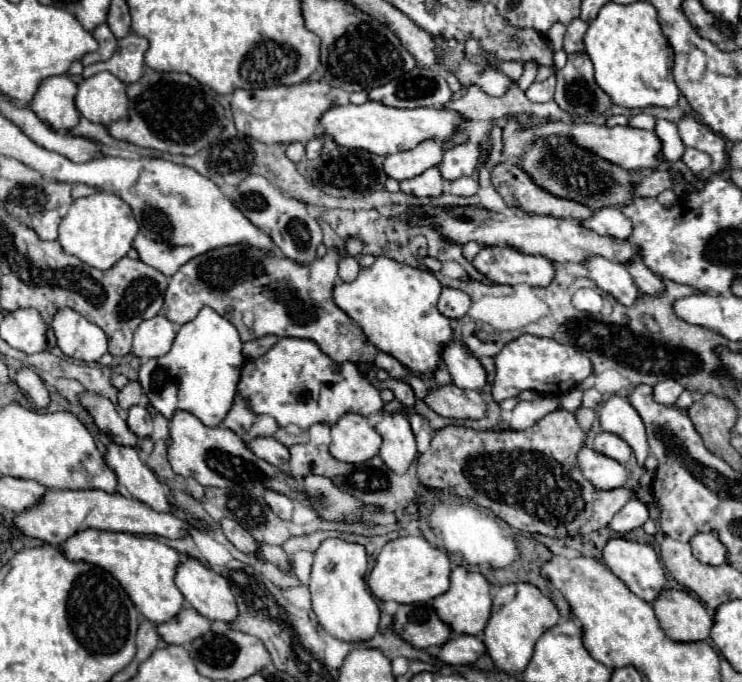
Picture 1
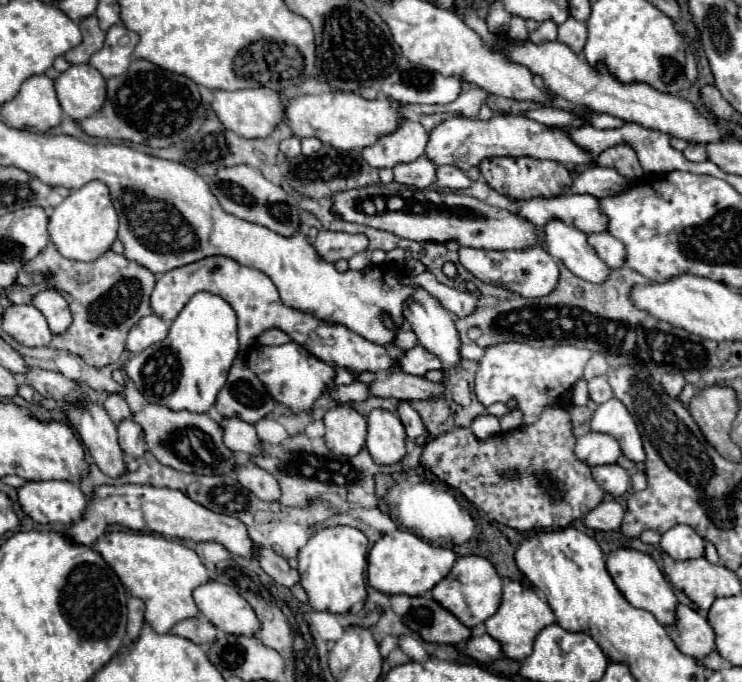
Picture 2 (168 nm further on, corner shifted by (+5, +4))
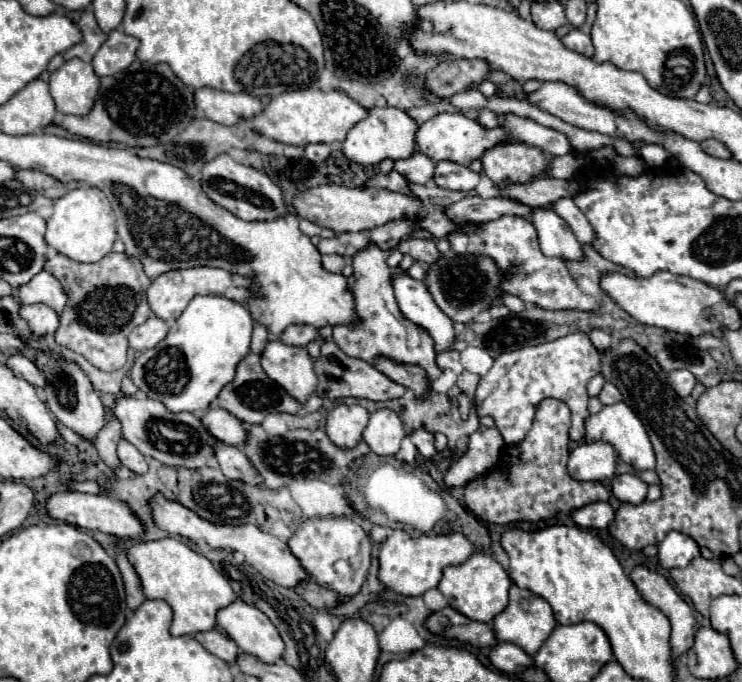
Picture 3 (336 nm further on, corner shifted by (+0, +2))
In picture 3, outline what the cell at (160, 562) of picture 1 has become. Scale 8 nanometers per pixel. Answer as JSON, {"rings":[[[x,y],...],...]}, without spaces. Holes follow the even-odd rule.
{"rings":[[[163,538],[155,542],[141,542],[127,550],[127,558],[141,578],[145,598],[165,600],[173,608],[173,636],[195,636],[197,632],[213,630],[217,626],[217,612],[237,598],[225,576],[219,574],[205,556],[193,552],[181,540]]]}

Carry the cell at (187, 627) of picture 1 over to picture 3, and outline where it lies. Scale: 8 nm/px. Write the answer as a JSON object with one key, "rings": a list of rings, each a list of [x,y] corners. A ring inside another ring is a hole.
{"rings":[[[219,630],[199,632],[195,634],[195,640],[199,640],[199,644],[203,644],[207,652],[211,652],[213,656],[219,656],[227,664],[235,664],[235,656],[239,656],[239,646]]]}

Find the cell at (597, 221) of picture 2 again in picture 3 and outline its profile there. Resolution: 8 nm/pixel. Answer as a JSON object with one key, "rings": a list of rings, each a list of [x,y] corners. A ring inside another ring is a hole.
{"rings":[[[471,196],[471,198],[463,198],[457,204],[453,204],[451,208],[447,208],[447,218],[453,224],[483,224],[489,220],[497,220],[499,216],[505,214],[513,214],[513,216],[525,216],[529,218],[531,208],[525,204],[519,204],[515,200],[507,200],[507,198],[489,198],[483,200],[479,196]]]}

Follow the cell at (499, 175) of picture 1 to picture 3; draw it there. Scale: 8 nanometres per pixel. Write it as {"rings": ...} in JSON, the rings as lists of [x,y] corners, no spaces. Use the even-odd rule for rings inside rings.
{"rings":[[[505,140],[489,148],[481,156],[481,162],[483,162],[483,172],[497,186],[527,182],[537,176],[543,176],[549,164],[539,148],[517,140]]]}

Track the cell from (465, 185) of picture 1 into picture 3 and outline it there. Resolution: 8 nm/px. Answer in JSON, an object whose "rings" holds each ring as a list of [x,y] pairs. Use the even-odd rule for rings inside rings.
{"rings":[[[443,160],[435,166],[433,182],[445,190],[475,190],[475,186],[479,184],[479,178],[481,174],[469,170],[467,166]]]}

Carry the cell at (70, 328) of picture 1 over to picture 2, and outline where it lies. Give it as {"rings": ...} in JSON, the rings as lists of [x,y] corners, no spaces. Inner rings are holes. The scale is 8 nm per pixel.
{"rings":[[[58,290],[38,292],[34,296],[32,304],[46,316],[52,334],[64,334],[70,328],[72,314],[70,314],[68,302],[62,298],[62,294]]]}

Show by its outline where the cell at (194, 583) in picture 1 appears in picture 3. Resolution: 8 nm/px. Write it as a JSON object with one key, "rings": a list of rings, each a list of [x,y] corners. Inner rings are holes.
{"rings":[[[241,598],[219,610],[217,624],[237,642],[243,652],[259,658],[265,664],[277,662],[285,652],[285,644],[271,620],[255,606],[245,604]]]}

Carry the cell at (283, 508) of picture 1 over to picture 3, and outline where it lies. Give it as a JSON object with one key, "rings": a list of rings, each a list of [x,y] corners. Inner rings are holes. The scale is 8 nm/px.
{"rings":[[[223,442],[215,444],[215,458],[221,466],[221,472],[231,480],[243,480],[247,484],[259,484],[261,476],[255,472],[241,446],[229,446]]]}

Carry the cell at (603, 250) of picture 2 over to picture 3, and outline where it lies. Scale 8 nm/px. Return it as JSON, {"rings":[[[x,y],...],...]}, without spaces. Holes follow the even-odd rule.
{"rings":[[[563,198],[557,200],[555,204],[551,204],[551,208],[569,224],[569,228],[573,230],[575,238],[583,244],[591,244],[593,242],[593,228],[587,222],[587,218],[583,216],[583,212],[573,204],[571,198]]]}

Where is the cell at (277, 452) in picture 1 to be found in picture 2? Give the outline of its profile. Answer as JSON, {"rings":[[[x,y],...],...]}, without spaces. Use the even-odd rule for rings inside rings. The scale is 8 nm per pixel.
{"rings":[[[224,418],[224,444],[234,452],[246,452],[250,456],[262,454],[262,442],[256,434],[256,428],[248,422],[242,422],[240,418]]]}

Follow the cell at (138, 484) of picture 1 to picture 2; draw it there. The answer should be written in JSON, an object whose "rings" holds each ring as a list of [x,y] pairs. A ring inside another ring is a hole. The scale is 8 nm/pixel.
{"rings":[[[94,402],[84,408],[72,408],[62,404],[62,410],[68,412],[70,426],[78,432],[84,446],[88,448],[94,464],[108,474],[110,478],[120,478],[128,472],[122,446],[118,446],[116,424],[110,420],[106,410]]]}

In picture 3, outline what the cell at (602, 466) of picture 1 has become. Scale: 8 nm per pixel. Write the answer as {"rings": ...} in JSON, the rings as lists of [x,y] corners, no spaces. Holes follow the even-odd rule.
{"rings":[[[621,474],[615,476],[611,482],[611,490],[617,500],[629,504],[641,504],[647,498],[647,484],[635,474]]]}

